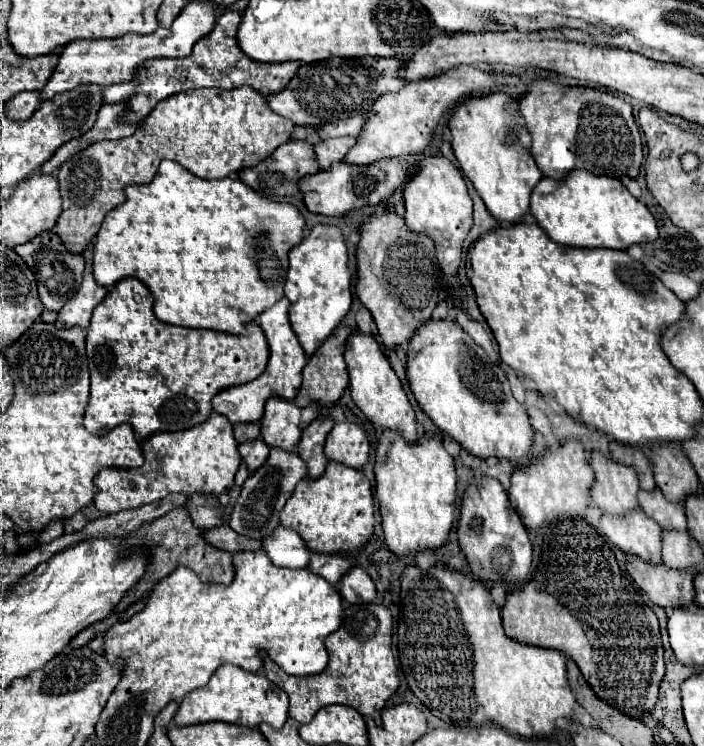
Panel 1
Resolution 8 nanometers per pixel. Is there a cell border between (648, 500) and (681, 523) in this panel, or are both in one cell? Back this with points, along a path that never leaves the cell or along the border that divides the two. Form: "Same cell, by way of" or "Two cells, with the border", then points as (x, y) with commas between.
Same cell, by way of (665, 511)

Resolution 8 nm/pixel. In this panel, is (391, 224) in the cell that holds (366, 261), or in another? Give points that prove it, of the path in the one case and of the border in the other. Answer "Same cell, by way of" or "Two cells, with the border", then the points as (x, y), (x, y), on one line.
Same cell, by way of (371, 249)

